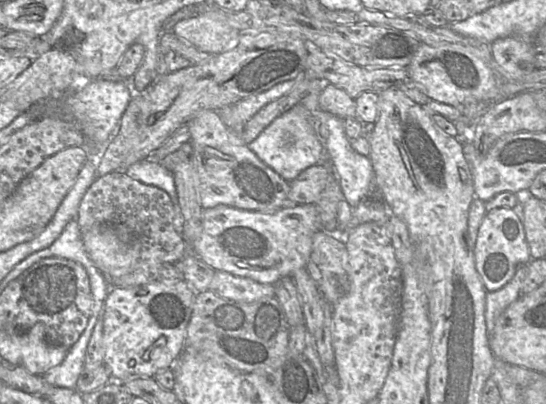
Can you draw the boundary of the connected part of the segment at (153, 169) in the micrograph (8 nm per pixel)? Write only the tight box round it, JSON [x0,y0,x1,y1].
[125,159,184,235]

